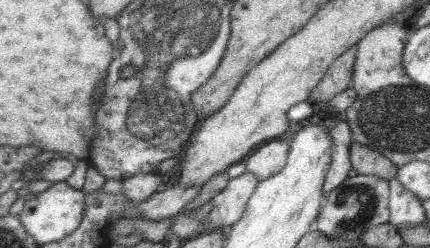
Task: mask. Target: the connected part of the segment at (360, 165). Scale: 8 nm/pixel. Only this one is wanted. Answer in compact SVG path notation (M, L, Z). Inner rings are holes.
M352 140L349 144L350 165L358 174L376 175L378 178L389 181L395 178L397 166L379 155L376 151L361 145L358 141Z

